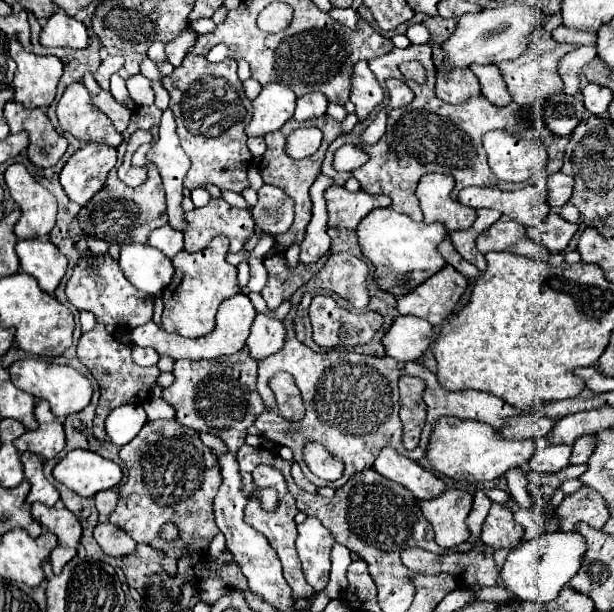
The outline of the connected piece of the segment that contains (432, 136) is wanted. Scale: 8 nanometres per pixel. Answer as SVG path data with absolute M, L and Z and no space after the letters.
M423 45L423 49L411 49L411 57L423 57L423 67L427 71L427 81L425 85L415 85L411 81L407 81L411 85L411 89L415 91L415 99L411 101L411 105L407 109L393 109L389 111L389 119L387 119L387 131L385 135L375 143L365 147L365 153L369 153L369 161L355 169L355 171L345 171L339 173L333 169L333 155L335 151L345 145L345 143L359 143L359 135L361 131L371 123L371 121L361 121L359 125L355 125L355 129L347 135L341 135L339 139L335 139L329 149L327 149L327 157L323 161L323 171L325 175L335 179L335 185L343 185L351 175L361 183L361 189L369 195L389 195L393 201L393 211L397 213L405 213L409 215L413 221L423 221L423 213L419 207L419 199L415 195L417 183L425 173L449 173L455 177L455 197L461 189L465 187L495 187L495 189L503 189L509 191L511 185L501 183L493 177L489 165L487 165L487 155L485 149L481 145L481 137L489 131L489 129L503 129L509 133L517 133L523 139L541 139L547 143L547 151L549 151L549 159L547 159L547 175L561 171L563 165L563 151L565 145L569 143L569 139L545 133L545 131L525 131L525 129L517 129L517 121L515 115L519 111L517 103L509 103L507 107L495 107L493 103L489 103L481 93L471 97L471 101L465 101L463 105L447 105L441 99L435 97L435 85L431 85L431 77L435 77L435 73L431 73L433 61L431 61L431 47Z

